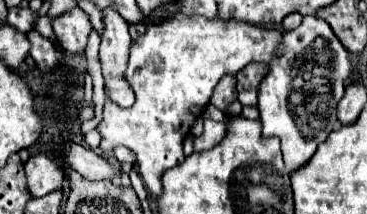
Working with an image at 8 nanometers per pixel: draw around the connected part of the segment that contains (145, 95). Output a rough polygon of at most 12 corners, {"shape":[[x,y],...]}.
{"shape":[[169,16],[131,44],[135,104],[105,92],[101,152],[141,170],[183,140],[225,74],[269,62],[281,32]]}

